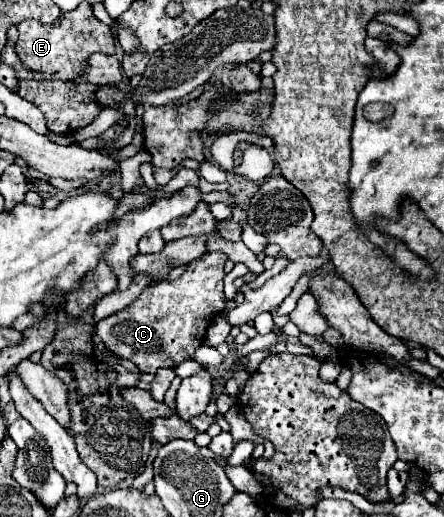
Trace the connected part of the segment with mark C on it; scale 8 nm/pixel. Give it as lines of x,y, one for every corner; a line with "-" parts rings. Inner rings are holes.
205,253
193,263
189,263
185,275
175,281
159,281
147,287
137,301
133,301
125,311
105,317
97,323
95,331
109,351
133,361
141,371
155,373
159,367
175,369
179,363
193,359
211,317
225,309
223,297
223,267
225,253

